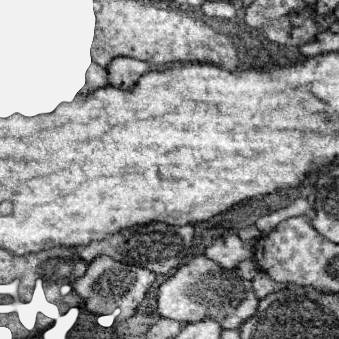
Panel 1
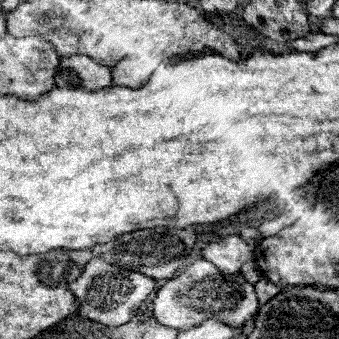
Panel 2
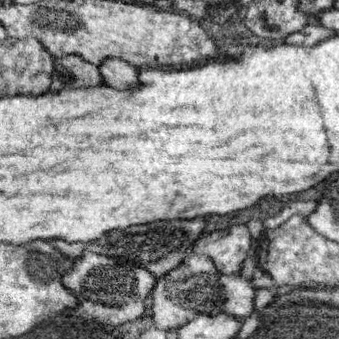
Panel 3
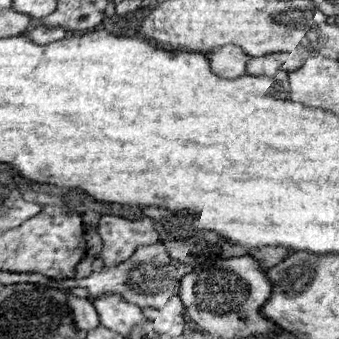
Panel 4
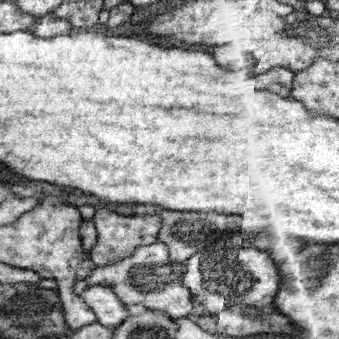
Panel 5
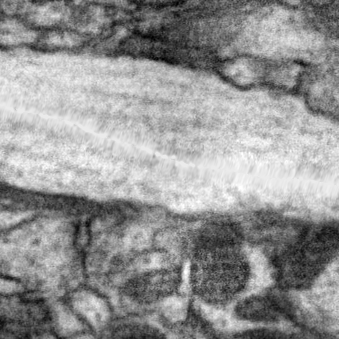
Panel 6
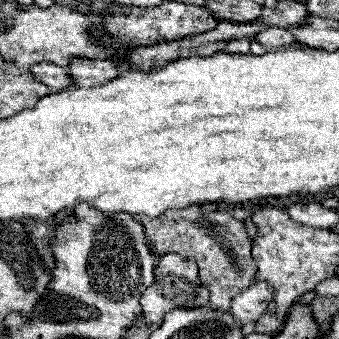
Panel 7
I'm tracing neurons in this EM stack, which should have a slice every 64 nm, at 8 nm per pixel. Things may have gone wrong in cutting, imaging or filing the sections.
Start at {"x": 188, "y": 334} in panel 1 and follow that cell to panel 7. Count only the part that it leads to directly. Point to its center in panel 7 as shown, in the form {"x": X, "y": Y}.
{"x": 251, "y": 304}

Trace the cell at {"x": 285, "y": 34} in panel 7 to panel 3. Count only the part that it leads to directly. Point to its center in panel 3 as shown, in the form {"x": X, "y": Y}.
{"x": 311, "y": 35}

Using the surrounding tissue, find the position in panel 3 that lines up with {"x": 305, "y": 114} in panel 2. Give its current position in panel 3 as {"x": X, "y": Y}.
{"x": 302, "y": 123}

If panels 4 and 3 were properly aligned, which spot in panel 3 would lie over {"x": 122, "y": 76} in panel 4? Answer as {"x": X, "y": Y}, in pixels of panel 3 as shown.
{"x": 222, "y": 94}

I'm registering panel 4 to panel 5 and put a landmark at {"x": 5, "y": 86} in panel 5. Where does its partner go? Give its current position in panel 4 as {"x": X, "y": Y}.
{"x": 8, "y": 91}

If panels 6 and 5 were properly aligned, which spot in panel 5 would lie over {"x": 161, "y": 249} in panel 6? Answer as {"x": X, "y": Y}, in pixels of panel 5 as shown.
{"x": 169, "y": 242}

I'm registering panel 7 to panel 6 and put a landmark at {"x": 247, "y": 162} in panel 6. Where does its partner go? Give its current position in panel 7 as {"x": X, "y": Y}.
{"x": 96, "y": 157}

